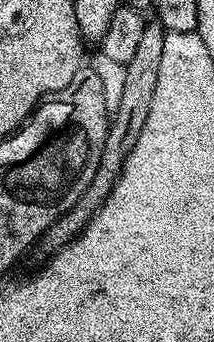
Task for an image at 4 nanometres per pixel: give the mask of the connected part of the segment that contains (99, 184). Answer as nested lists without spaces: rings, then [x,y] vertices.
[[[160,23],[146,24],[138,50],[135,51],[131,63],[125,65],[123,75],[123,91],[119,95],[119,103],[111,113],[107,139],[103,143],[101,162],[97,165],[95,175],[88,182],[85,194],[78,196],[69,212],[64,213],[53,223],[47,234],[47,241],[53,247],[60,247],[69,244],[74,237],[81,236],[85,226],[90,219],[97,214],[97,208],[109,197],[109,193],[115,187],[118,177],[129,153],[135,147],[139,135],[143,131],[143,123],[147,123],[147,115],[151,115],[151,103],[155,100],[155,83],[159,83],[159,63],[163,63],[163,39],[166,31]]]

